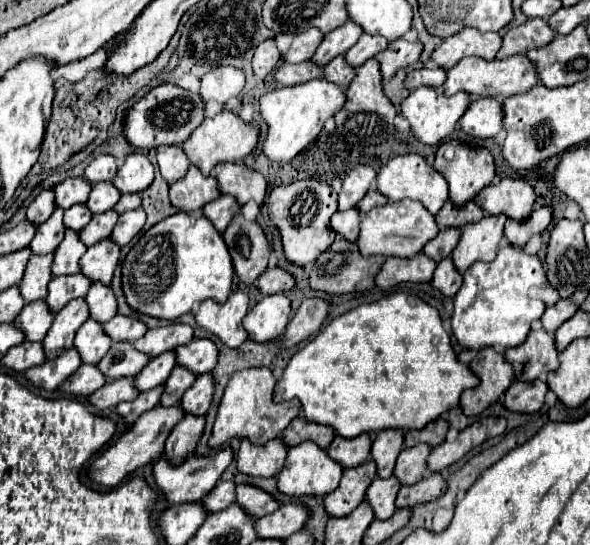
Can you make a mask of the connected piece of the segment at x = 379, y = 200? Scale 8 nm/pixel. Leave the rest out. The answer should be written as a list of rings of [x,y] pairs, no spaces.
[[[371,189],[371,191],[357,203],[357,209],[359,209],[361,213],[367,213],[367,211],[371,211],[373,207],[381,207],[381,205],[385,205],[385,203],[387,203],[387,197],[383,197],[379,191]]]

